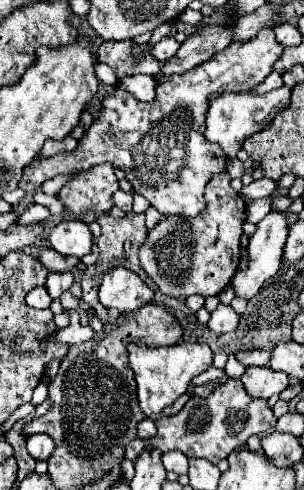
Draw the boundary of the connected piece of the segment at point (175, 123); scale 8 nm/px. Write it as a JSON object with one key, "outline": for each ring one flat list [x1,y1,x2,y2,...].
{"outline":[[263,28,255,38,251,40,233,40,225,50,217,52,211,56,207,62,179,74,179,76,169,76,169,78,157,78,157,96,151,102,139,102,133,94,129,94,123,88,115,88,113,94,105,96,101,102,101,110,97,118,93,120,91,128,85,132,85,136,79,140,77,148,73,152,65,154,55,154,49,158,37,156,31,164,25,166,25,172,21,176,21,188,25,192,35,192,41,182,57,176,57,174,75,174,75,172,85,172,95,164,101,162,111,162,115,168,121,168,127,176,127,180,133,184,133,190,145,196,161,214,179,214,193,218,205,210,205,198,203,190,209,178,217,172,225,170,225,154,217,146,205,144,205,138,201,132,205,130,205,114,209,108,209,96,213,92,245,92,251,90,253,86,261,84,271,72,273,64,281,58,283,46,275,40,273,28]]}

